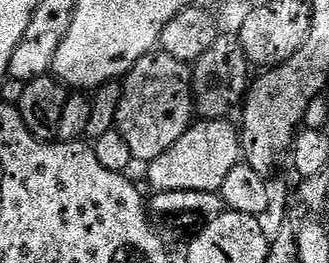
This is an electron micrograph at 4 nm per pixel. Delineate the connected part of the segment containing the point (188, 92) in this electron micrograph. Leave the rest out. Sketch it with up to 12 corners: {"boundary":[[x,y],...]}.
{"boundary":[[162,51],[122,78],[114,128],[150,163],[192,124],[193,76]]}

